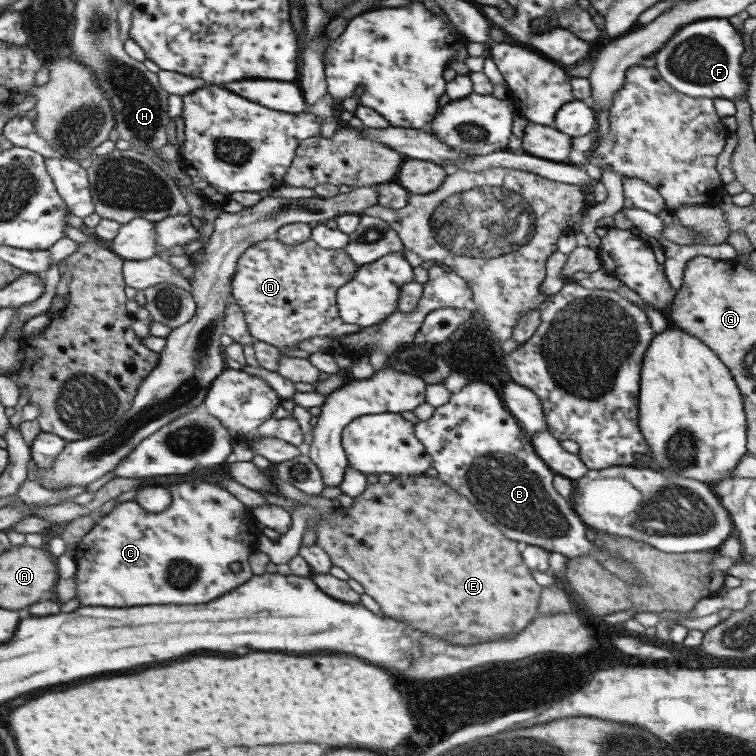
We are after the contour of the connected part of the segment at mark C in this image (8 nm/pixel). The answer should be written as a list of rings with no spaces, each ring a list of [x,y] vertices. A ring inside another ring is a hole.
[[[181,482],[173,484],[168,488],[171,495],[171,502],[163,512],[147,512],[143,510],[134,500],[123,501],[115,505],[109,513],[102,516],[99,522],[95,523],[91,530],[85,534],[76,544],[74,559],[76,561],[76,572],[69,582],[73,587],[73,596],[77,597],[81,606],[107,606],[107,608],[125,608],[125,606],[141,606],[141,604],[203,604],[209,602],[231,588],[243,584],[245,580],[252,577],[251,569],[248,565],[248,556],[257,548],[257,536],[261,535],[256,531],[256,520],[246,506],[237,500],[235,496],[229,494],[224,488],[207,482]],[[231,562],[237,562],[241,570],[233,574],[229,569]]]

